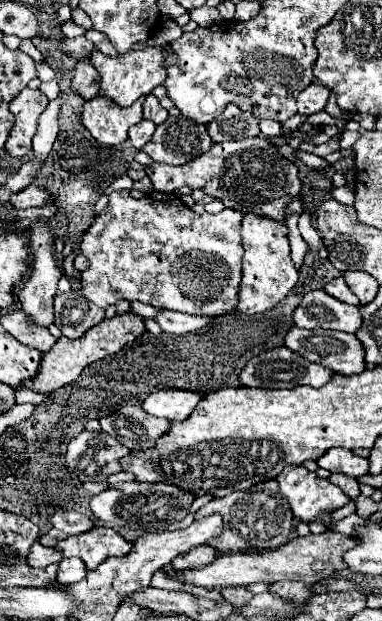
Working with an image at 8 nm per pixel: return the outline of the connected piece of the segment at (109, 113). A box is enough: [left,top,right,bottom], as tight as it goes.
[81,95,143,147]

